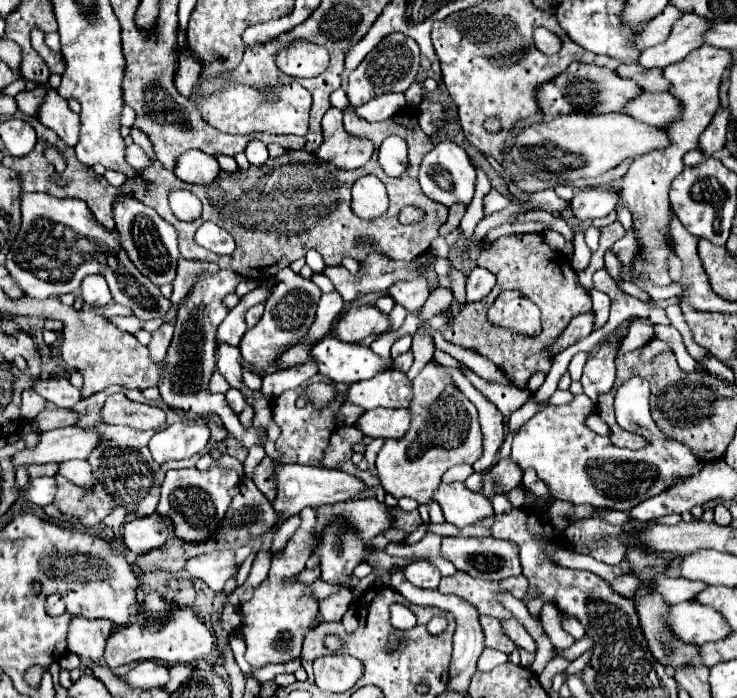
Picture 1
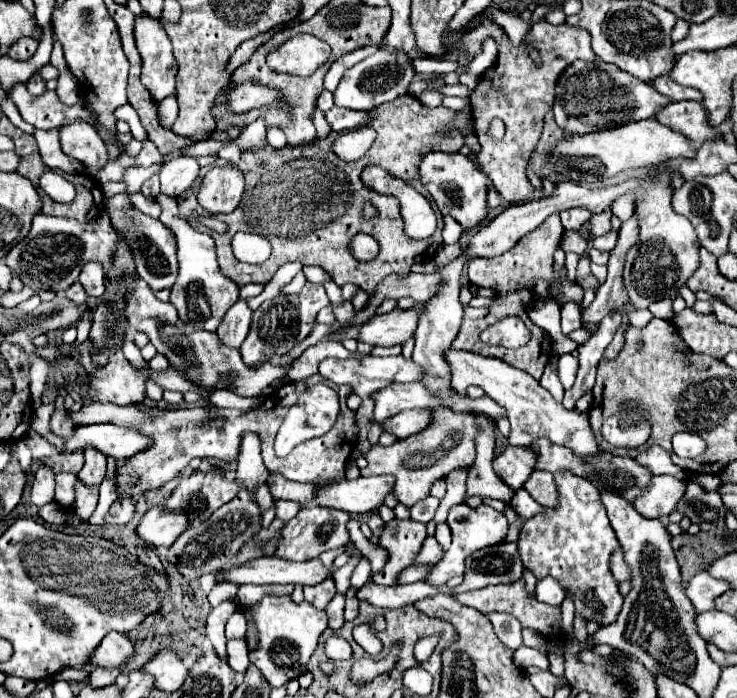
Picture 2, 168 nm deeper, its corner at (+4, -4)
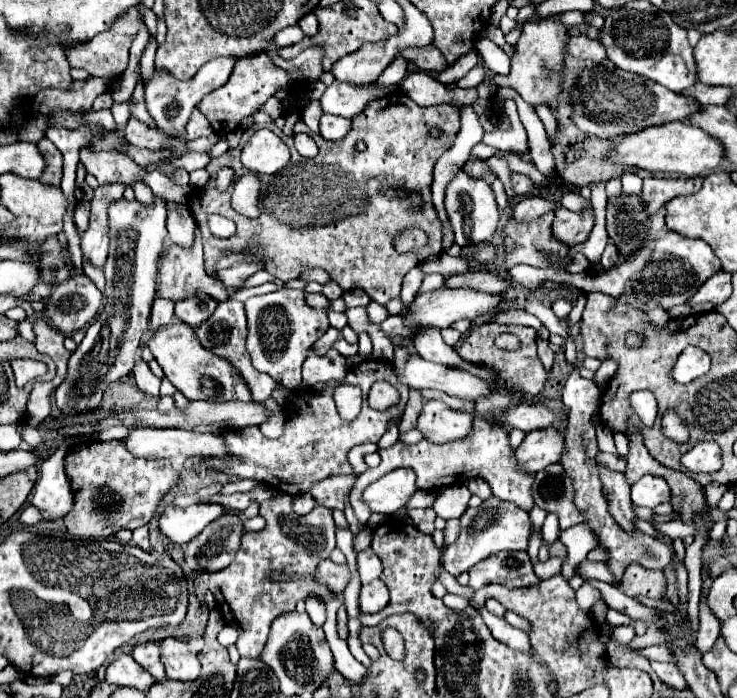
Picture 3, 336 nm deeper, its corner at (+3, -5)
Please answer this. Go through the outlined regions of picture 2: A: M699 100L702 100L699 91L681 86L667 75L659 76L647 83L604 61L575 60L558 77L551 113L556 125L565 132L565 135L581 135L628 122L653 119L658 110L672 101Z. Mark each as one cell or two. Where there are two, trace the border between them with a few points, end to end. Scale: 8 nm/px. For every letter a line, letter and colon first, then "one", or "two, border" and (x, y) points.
A: two, border (648, 83), (658, 92), (672, 100)

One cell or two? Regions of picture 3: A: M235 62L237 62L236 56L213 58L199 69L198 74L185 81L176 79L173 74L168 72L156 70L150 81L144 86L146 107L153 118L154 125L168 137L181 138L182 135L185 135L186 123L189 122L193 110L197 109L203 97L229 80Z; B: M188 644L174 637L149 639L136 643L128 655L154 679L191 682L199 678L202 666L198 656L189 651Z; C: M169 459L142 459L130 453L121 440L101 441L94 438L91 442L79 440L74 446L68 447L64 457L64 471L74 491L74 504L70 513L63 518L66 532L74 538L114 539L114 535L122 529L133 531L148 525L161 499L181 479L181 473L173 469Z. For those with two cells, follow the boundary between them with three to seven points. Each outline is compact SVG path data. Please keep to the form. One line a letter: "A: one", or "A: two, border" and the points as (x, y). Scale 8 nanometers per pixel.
A: one
B: two, border (163, 639), (160, 645), (160, 660), (166, 677)
C: one

